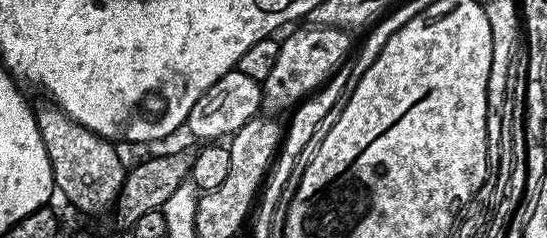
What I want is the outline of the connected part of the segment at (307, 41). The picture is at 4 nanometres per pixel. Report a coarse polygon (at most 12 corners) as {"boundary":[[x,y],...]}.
{"boundary":[[302,25],[261,83],[267,112],[298,107],[347,62],[351,32]]}

